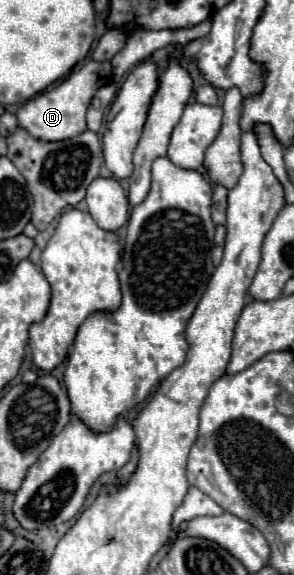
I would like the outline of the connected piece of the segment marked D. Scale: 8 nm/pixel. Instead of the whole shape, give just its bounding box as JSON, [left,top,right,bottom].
[17,61,103,141]

